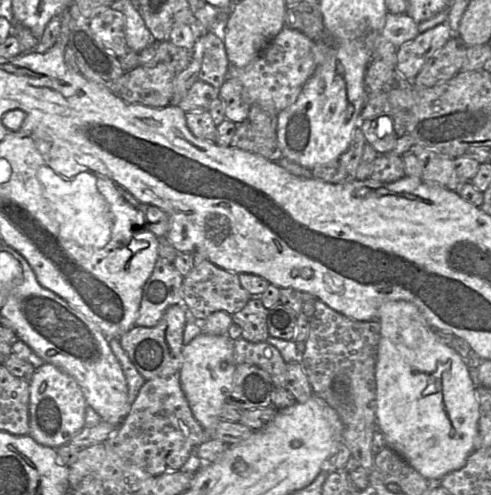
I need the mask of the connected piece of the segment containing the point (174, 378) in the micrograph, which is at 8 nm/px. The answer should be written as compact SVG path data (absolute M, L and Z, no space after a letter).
M173 374L146 380L129 414L104 443L122 460L151 476L158 476L180 470L193 448L205 441L206 432L193 416L179 374Z

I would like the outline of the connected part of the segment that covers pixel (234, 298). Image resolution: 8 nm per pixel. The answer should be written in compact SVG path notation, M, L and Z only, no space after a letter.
M208 259L194 265L183 277L183 306L197 320L205 320L216 311L233 315L244 308L251 295L241 286L238 274L224 270Z

